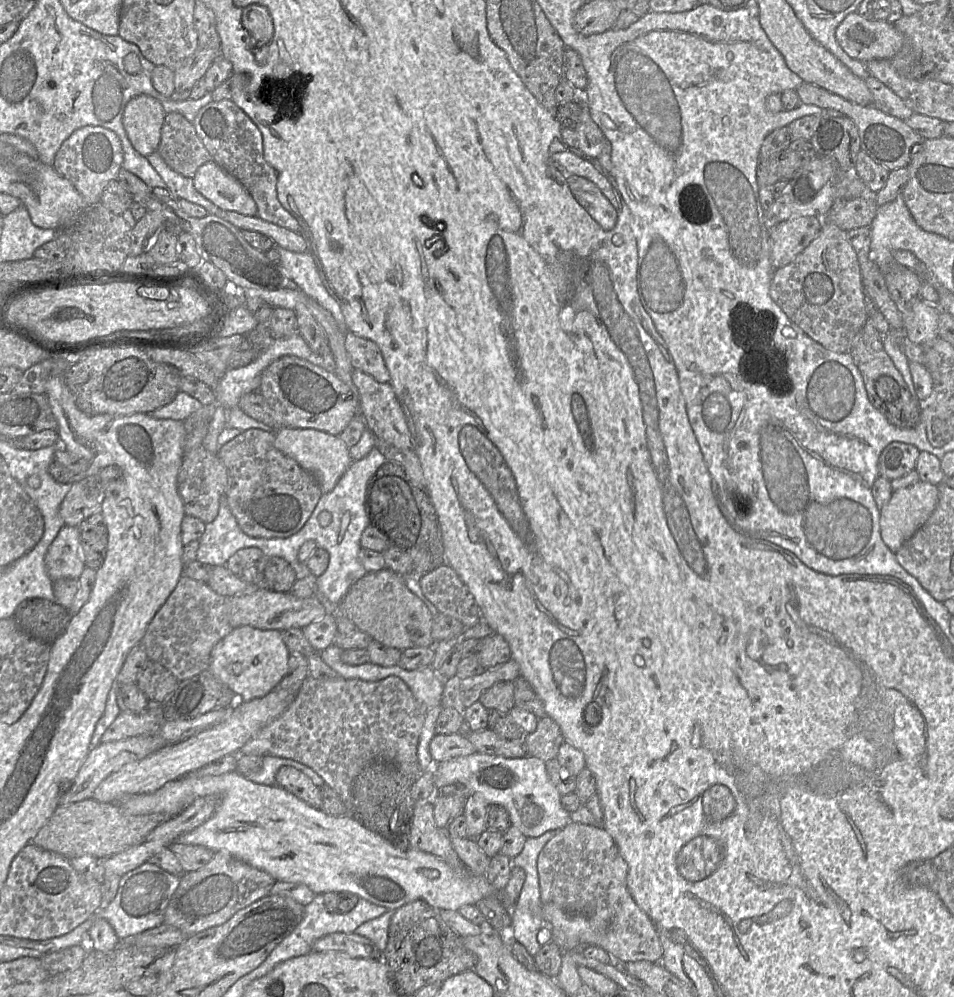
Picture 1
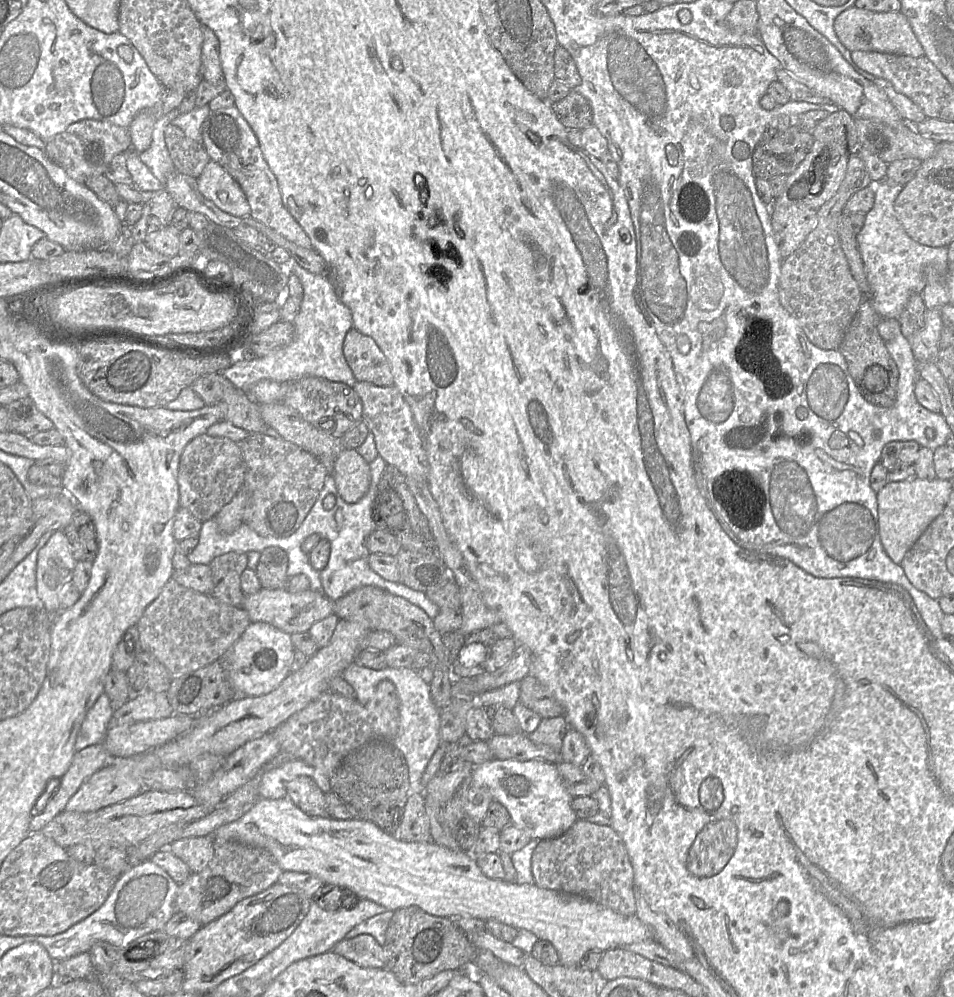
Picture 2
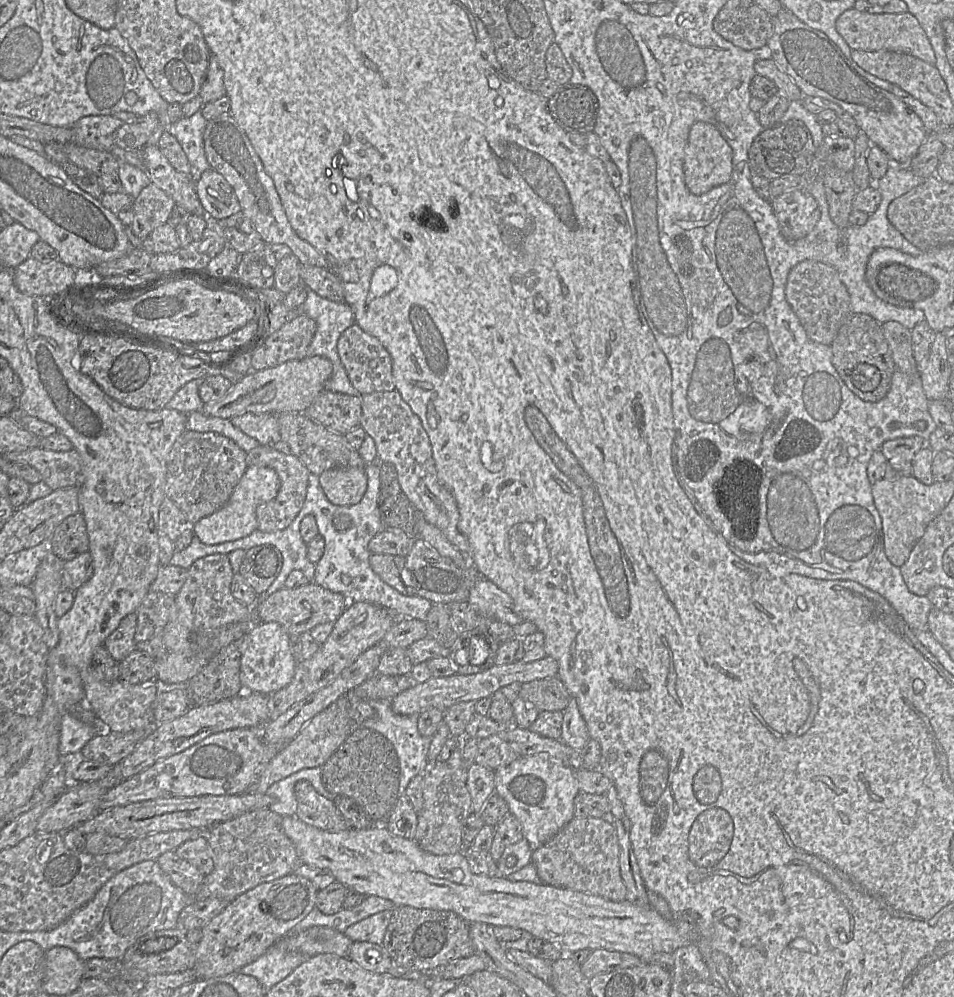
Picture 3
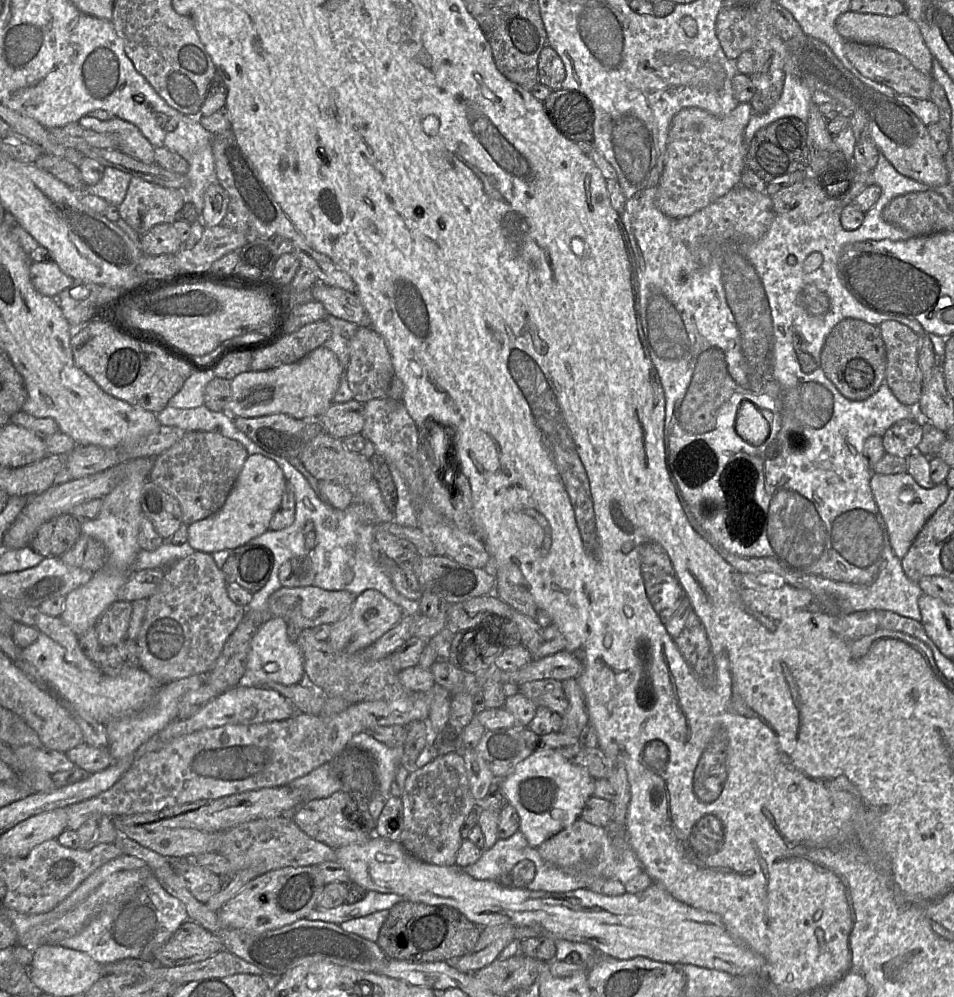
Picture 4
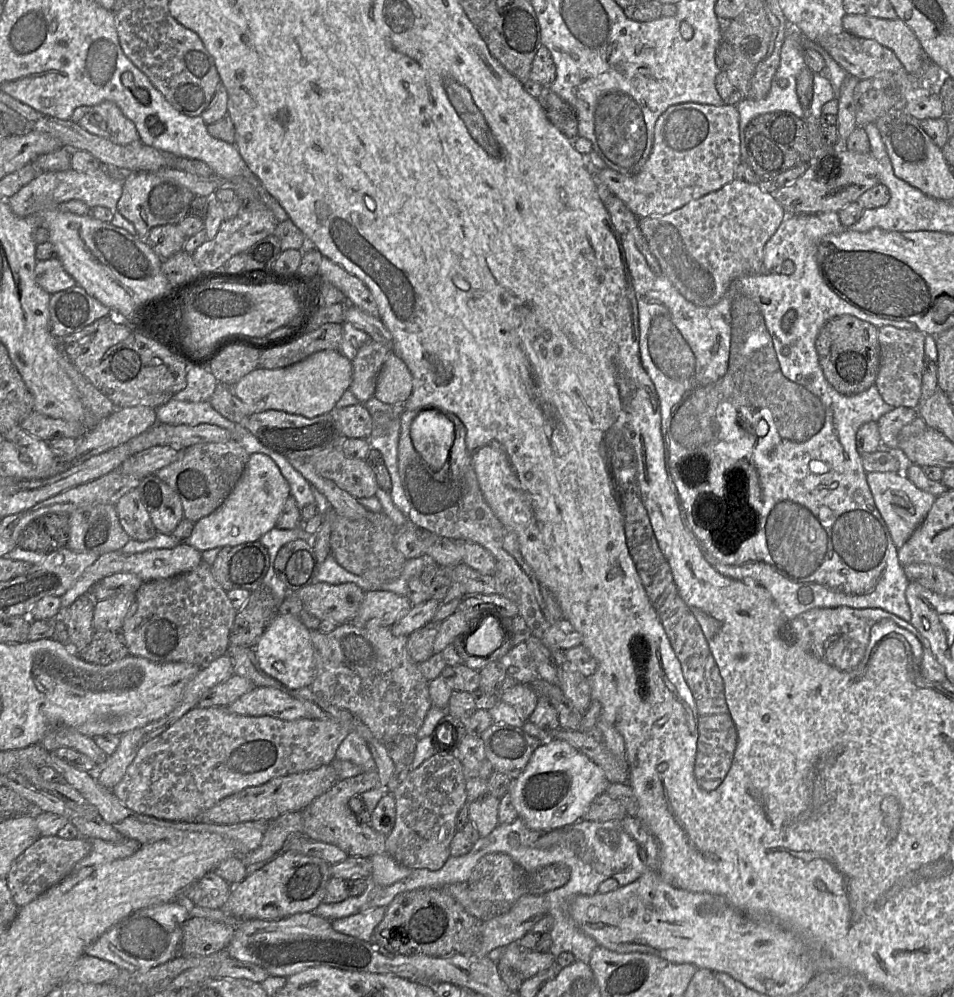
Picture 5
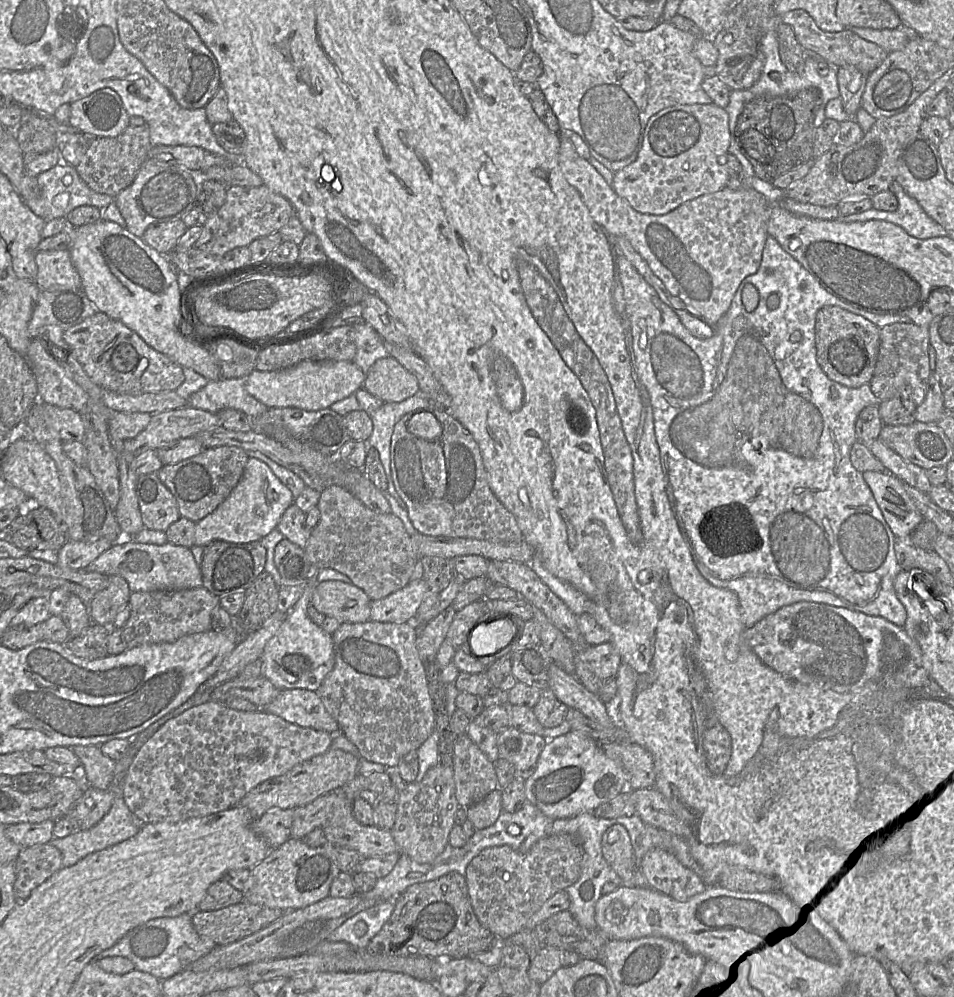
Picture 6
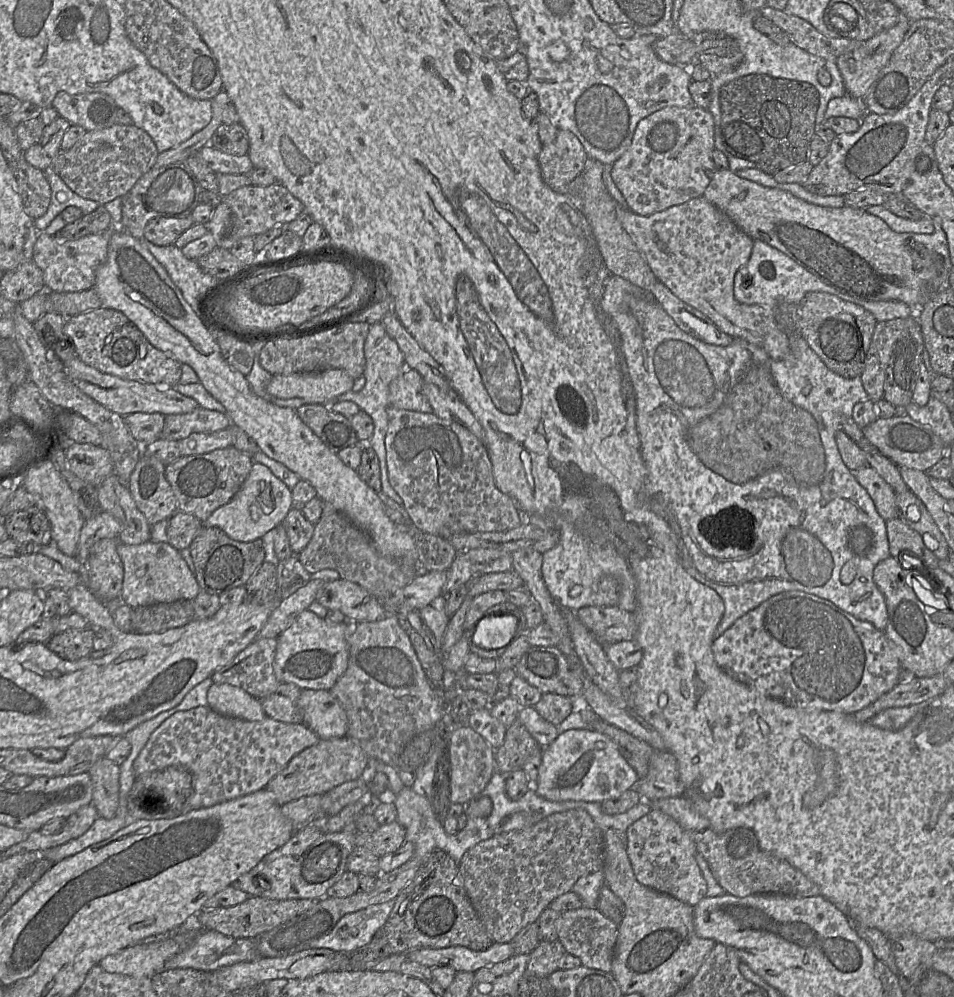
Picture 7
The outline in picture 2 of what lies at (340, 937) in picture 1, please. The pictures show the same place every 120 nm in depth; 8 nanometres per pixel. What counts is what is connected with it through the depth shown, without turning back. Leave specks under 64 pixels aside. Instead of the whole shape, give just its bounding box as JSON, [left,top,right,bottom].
[331,935,387,968]

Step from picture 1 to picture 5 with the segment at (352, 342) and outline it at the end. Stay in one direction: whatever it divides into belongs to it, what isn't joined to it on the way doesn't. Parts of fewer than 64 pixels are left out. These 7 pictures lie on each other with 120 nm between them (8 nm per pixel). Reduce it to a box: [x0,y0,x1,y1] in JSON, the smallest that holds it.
[349,339,390,404]

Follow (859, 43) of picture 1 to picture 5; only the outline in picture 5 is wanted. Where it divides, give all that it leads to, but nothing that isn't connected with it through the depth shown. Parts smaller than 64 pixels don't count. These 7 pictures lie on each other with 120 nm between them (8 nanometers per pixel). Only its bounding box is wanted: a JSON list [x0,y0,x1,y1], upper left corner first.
[844,14,929,77]

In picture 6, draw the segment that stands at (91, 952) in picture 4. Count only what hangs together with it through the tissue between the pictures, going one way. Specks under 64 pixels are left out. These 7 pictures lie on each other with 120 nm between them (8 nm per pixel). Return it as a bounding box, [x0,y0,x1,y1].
[95,913,215,981]

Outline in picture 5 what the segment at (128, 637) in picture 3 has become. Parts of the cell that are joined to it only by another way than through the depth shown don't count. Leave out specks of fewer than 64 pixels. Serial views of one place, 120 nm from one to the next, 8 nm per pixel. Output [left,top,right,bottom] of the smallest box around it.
[93,592,135,632]

